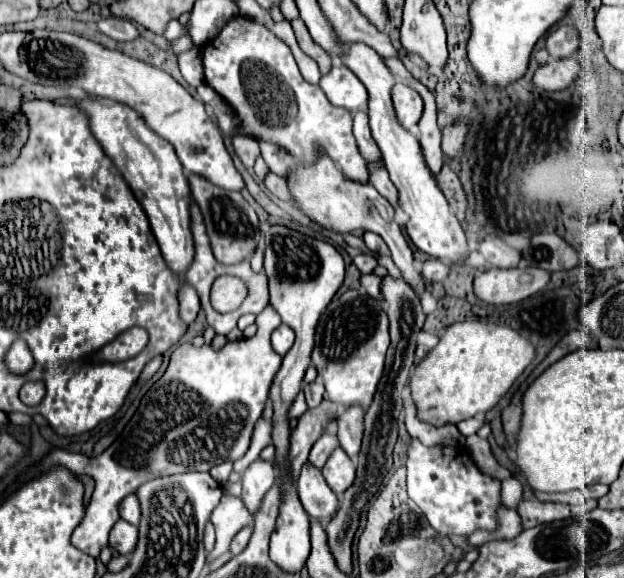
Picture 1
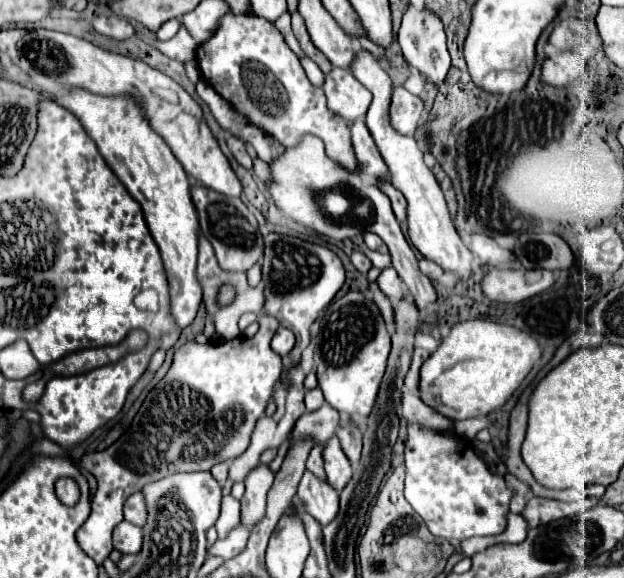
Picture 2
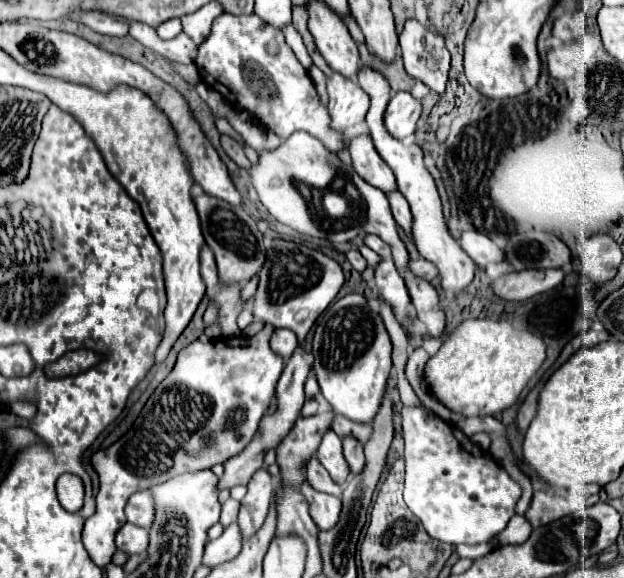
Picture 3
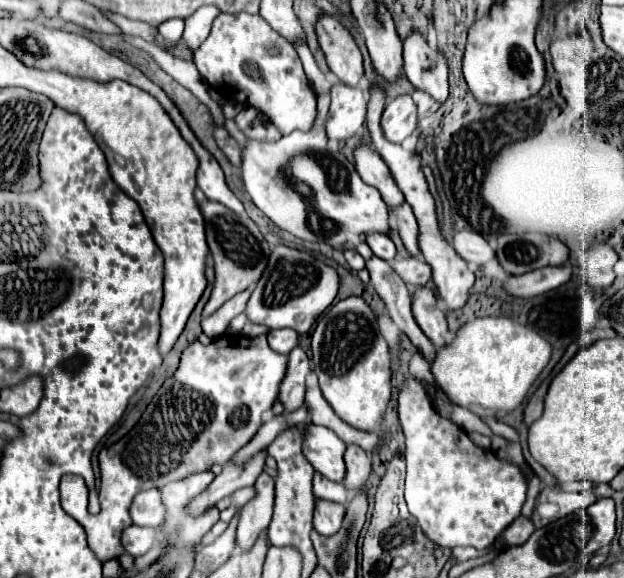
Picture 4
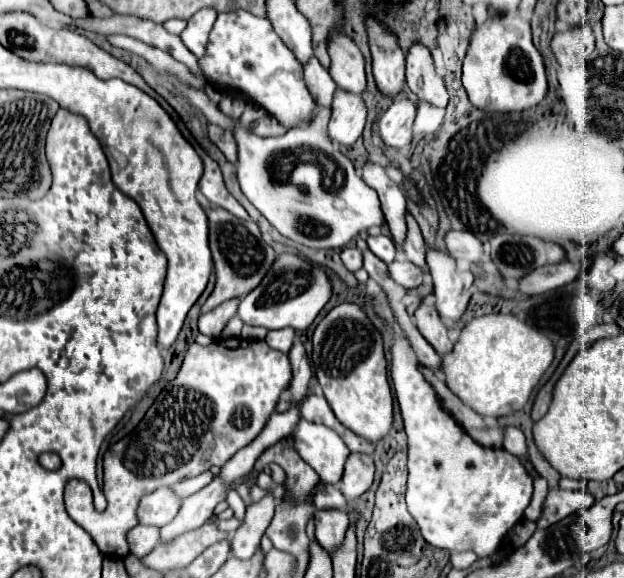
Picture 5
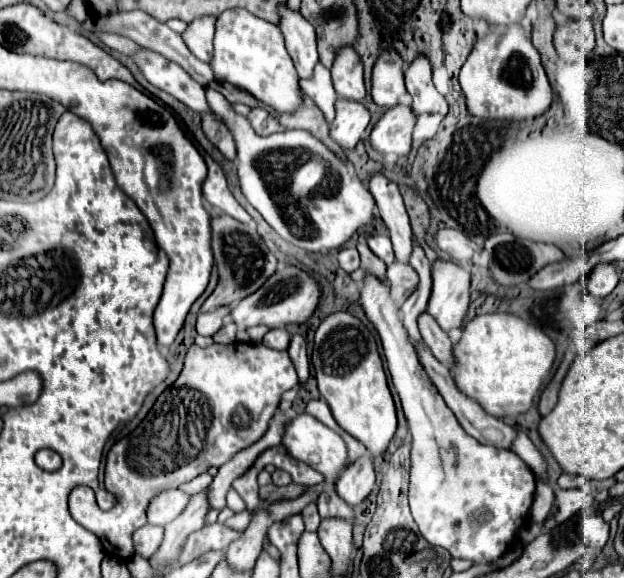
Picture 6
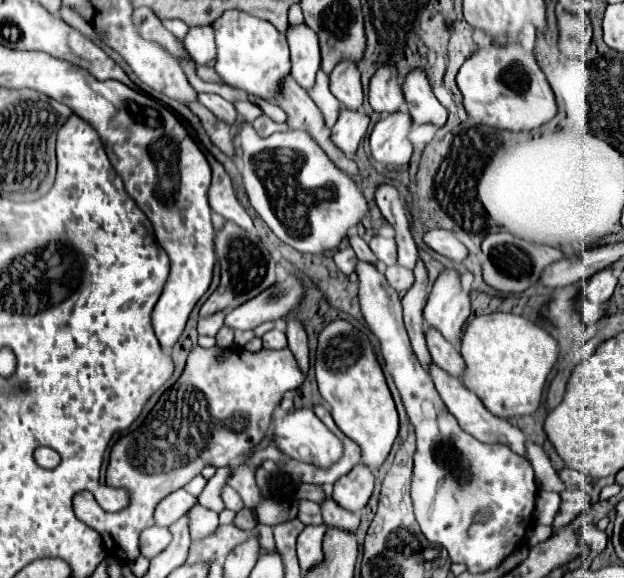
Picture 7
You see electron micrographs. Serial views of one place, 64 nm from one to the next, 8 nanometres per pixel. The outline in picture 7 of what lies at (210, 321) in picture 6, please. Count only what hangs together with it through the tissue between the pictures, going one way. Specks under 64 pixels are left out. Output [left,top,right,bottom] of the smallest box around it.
[198,312,224,336]

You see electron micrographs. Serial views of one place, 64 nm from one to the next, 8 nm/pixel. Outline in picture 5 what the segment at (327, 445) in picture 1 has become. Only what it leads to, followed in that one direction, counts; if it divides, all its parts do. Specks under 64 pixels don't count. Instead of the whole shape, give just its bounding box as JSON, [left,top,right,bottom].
[314,484,346,510]

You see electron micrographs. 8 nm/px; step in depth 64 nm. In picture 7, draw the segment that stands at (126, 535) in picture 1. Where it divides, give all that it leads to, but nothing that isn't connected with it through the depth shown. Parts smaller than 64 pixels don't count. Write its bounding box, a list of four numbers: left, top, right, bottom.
[140,526,172,558]

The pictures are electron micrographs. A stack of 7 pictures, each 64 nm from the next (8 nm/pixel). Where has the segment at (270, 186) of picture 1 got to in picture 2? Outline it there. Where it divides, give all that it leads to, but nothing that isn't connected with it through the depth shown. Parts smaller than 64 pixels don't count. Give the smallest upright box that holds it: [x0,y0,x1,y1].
[253,157,270,183]

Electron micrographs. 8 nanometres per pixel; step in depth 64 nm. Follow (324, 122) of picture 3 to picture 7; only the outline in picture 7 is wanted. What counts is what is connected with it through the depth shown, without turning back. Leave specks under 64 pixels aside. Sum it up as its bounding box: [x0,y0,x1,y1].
[214,12,290,98]

